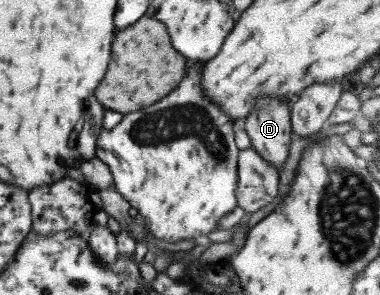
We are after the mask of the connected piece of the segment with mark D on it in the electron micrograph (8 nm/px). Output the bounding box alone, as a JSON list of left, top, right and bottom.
[243,95,295,172]

